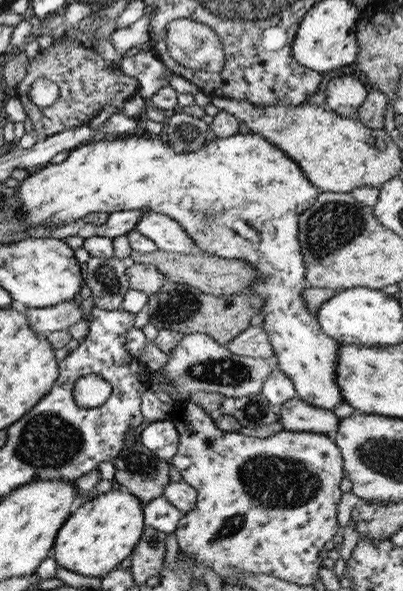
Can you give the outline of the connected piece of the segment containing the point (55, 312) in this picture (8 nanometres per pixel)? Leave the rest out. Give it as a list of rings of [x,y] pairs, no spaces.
[[[62,302],[45,308],[30,308],[26,311],[27,324],[32,332],[49,335],[67,330],[79,322],[81,308],[74,302]]]

